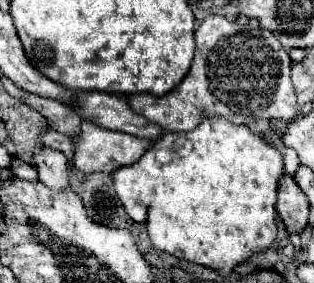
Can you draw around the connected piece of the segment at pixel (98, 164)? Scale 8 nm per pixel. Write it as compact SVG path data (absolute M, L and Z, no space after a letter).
M82 121L80 133L78 133L78 137L72 139L72 143L74 143L72 167L82 171L82 173L96 173L96 171L112 173L118 167L132 165L134 161L138 161L144 155L144 151L150 147L148 139L138 139L138 137L122 133L122 131L100 129L98 125L92 125L90 121Z

